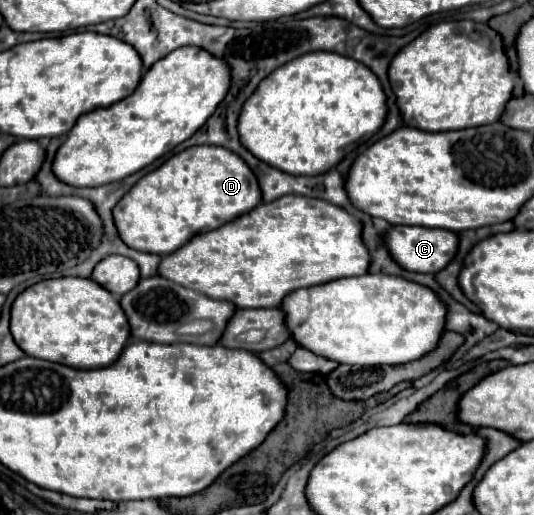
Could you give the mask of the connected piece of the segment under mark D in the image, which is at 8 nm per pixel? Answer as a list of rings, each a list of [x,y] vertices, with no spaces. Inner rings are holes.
[[[200,145],[172,155],[162,167],[142,177],[116,205],[114,217],[128,247],[154,255],[170,255],[192,237],[214,231],[262,203],[256,175],[242,157],[224,147]]]

